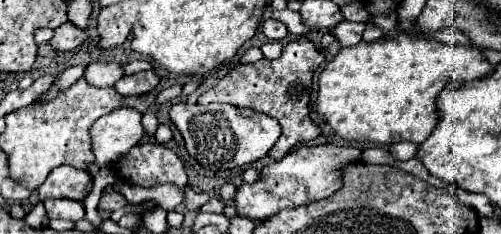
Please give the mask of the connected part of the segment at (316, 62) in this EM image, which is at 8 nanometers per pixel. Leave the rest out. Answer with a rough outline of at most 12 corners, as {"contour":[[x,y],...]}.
{"contour":[[306,38],[276,60],[238,64],[198,102],[276,118],[280,160],[320,130],[308,118],[324,56]]}

